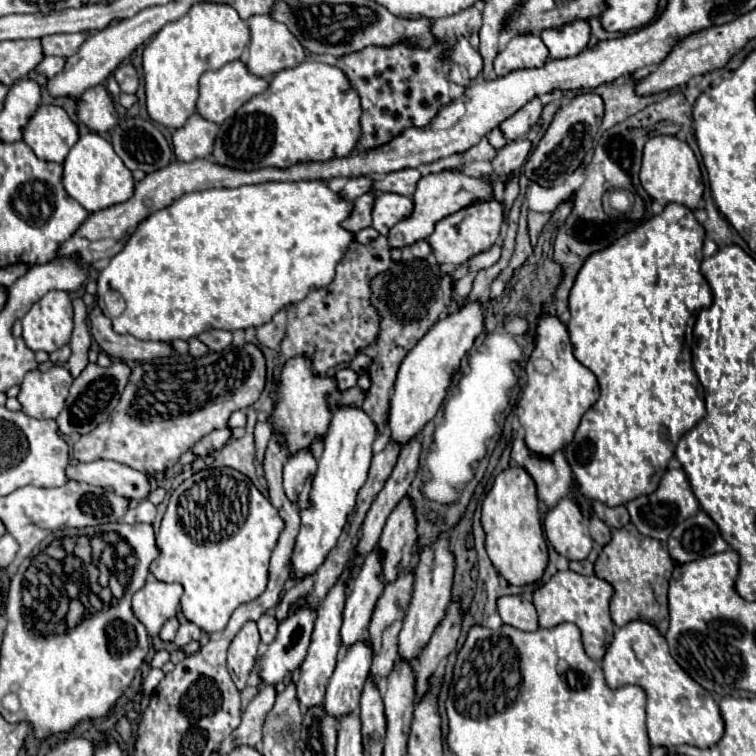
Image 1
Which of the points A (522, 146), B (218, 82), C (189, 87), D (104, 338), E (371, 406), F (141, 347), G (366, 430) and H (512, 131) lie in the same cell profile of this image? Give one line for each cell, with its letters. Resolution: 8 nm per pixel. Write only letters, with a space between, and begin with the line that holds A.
A
B
C
D F
E
G
H

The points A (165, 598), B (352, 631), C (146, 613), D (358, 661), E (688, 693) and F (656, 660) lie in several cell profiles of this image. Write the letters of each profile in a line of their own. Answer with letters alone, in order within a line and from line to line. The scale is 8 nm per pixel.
A C
B
D
E F

